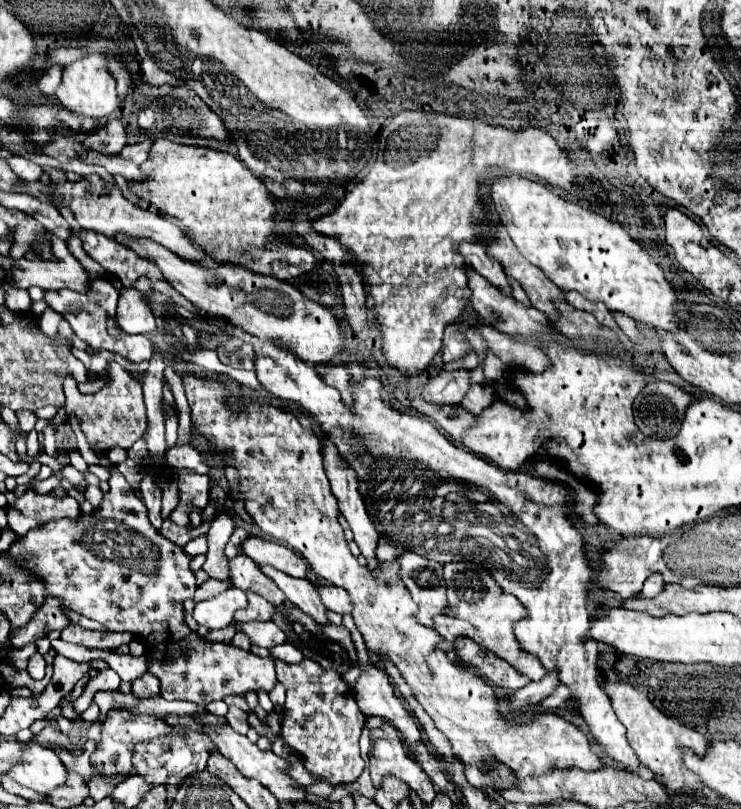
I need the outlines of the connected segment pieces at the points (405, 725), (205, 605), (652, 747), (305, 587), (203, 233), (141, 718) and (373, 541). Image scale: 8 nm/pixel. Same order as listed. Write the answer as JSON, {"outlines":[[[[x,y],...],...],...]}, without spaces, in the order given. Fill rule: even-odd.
{"outlines":[[[[370,661],[364,667],[360,665],[360,669],[362,669],[362,675],[358,677],[354,685],[354,697],[362,713],[366,717],[380,715],[388,719],[402,733],[406,747],[422,741],[416,721],[404,709],[402,701],[396,697],[390,677],[386,677],[386,671],[380,669],[374,661]]],[[[230,587],[228,591],[216,597],[196,603],[192,615],[198,621],[198,625],[204,625],[206,629],[222,629],[228,627],[234,619],[234,613],[238,609],[246,609],[246,605],[246,593],[236,587]]],[[[608,681],[608,683],[604,683],[604,691],[610,697],[618,719],[628,729],[630,747],[634,749],[634,753],[638,755],[642,765],[646,769],[650,769],[658,781],[662,781],[672,791],[694,789],[696,785],[702,785],[700,777],[696,773],[692,773],[690,769],[686,769],[686,765],[684,765],[684,761],[680,757],[680,749],[682,747],[692,747],[698,755],[704,755],[706,749],[708,749],[708,739],[704,735],[700,735],[698,731],[694,731],[694,729],[690,729],[686,725],[680,725],[674,719],[666,717],[662,711],[658,711],[648,701],[648,697],[644,693],[636,691],[632,685],[610,683]]],[[[258,565],[258,567],[266,577],[270,577],[278,585],[278,589],[286,595],[288,601],[292,601],[296,607],[300,607],[304,613],[312,615],[320,623],[328,623],[326,617],[328,609],[322,605],[316,587],[310,581],[296,579],[286,573],[278,573],[278,569],[270,569],[270,565]]],[[[156,139],[140,171],[144,173],[144,181],[128,183],[130,191],[162,215],[178,219],[206,253],[214,253],[214,259],[286,281],[316,267],[318,261],[310,247],[294,245],[272,235],[274,201],[264,181],[254,177],[234,155]]],[[[110,709],[106,717],[102,717],[102,737],[100,743],[96,745],[96,751],[90,755],[90,763],[100,777],[114,777],[124,775],[128,777],[132,771],[132,749],[140,741],[148,741],[154,737],[162,735],[162,721],[156,717],[148,715],[134,715],[130,711],[120,711],[120,709]]],[[[326,441],[326,447],[324,447],[324,469],[326,469],[328,481],[330,481],[332,493],[334,493],[336,501],[338,501],[338,509],[340,509],[340,513],[346,517],[346,521],[348,521],[352,533],[354,533],[354,541],[356,541],[360,553],[368,559],[368,565],[366,565],[366,567],[368,567],[370,571],[376,571],[378,565],[380,565],[378,559],[376,559],[376,547],[378,547],[380,535],[376,533],[376,529],[374,529],[374,525],[372,525],[372,521],[370,521],[370,517],[368,517],[368,511],[366,511],[366,507],[364,507],[364,499],[362,499],[362,495],[360,495],[358,489],[356,489],[356,473],[354,473],[354,469],[346,467],[346,463],[342,461],[338,449],[336,449],[332,443],[328,443],[328,441]]]]}

